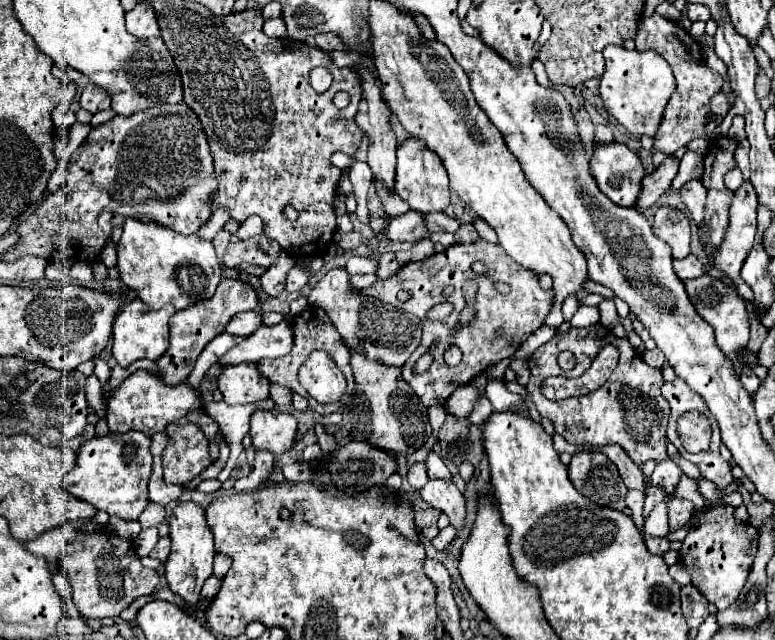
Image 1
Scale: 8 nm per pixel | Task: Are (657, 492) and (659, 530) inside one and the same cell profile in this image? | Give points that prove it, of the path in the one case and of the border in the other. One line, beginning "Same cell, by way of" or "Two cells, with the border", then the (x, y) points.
Two cells, with the border (645, 519), (647, 519), (647, 517), (656, 505), (666, 500)

